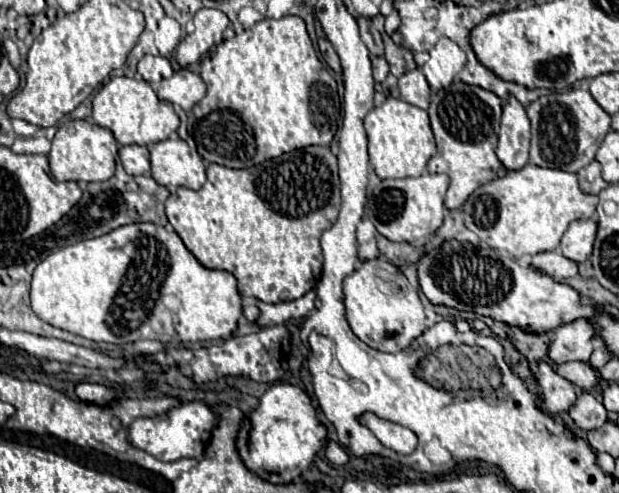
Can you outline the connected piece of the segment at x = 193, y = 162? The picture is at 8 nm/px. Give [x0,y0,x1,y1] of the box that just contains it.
[149,139,205,189]

